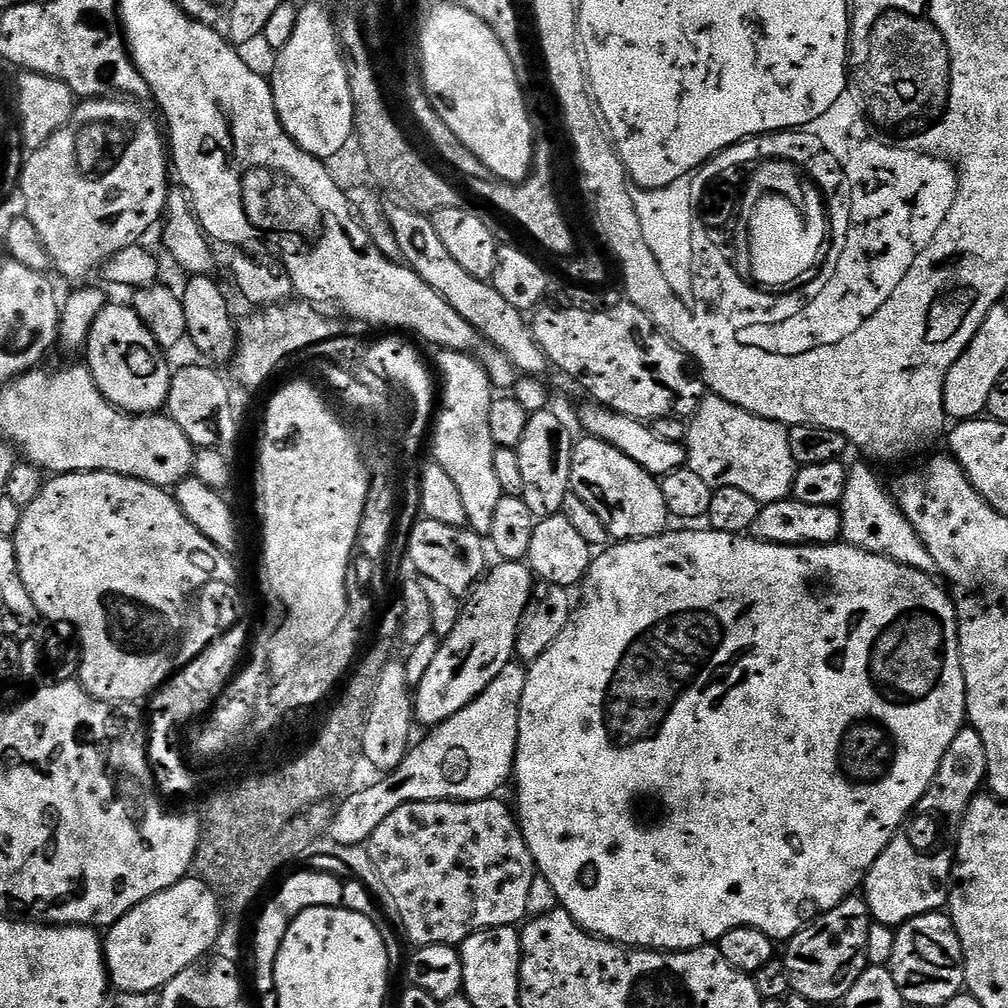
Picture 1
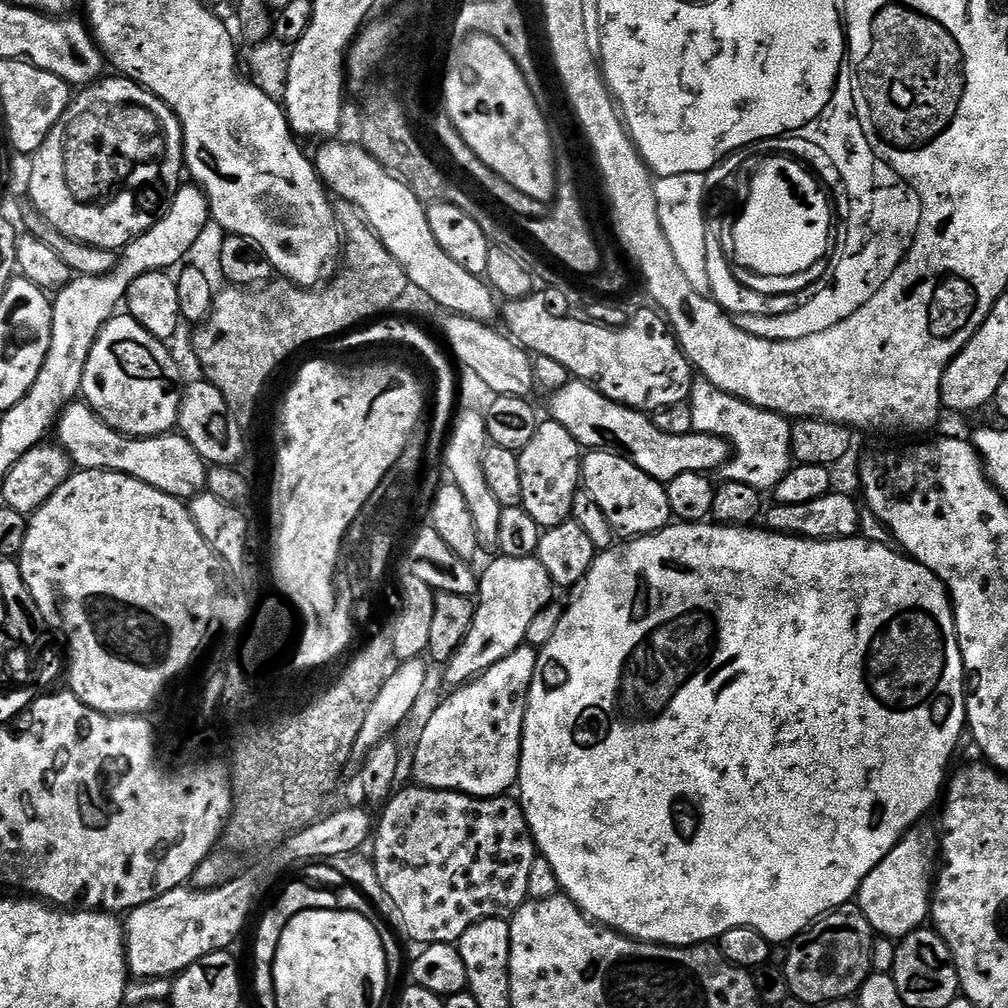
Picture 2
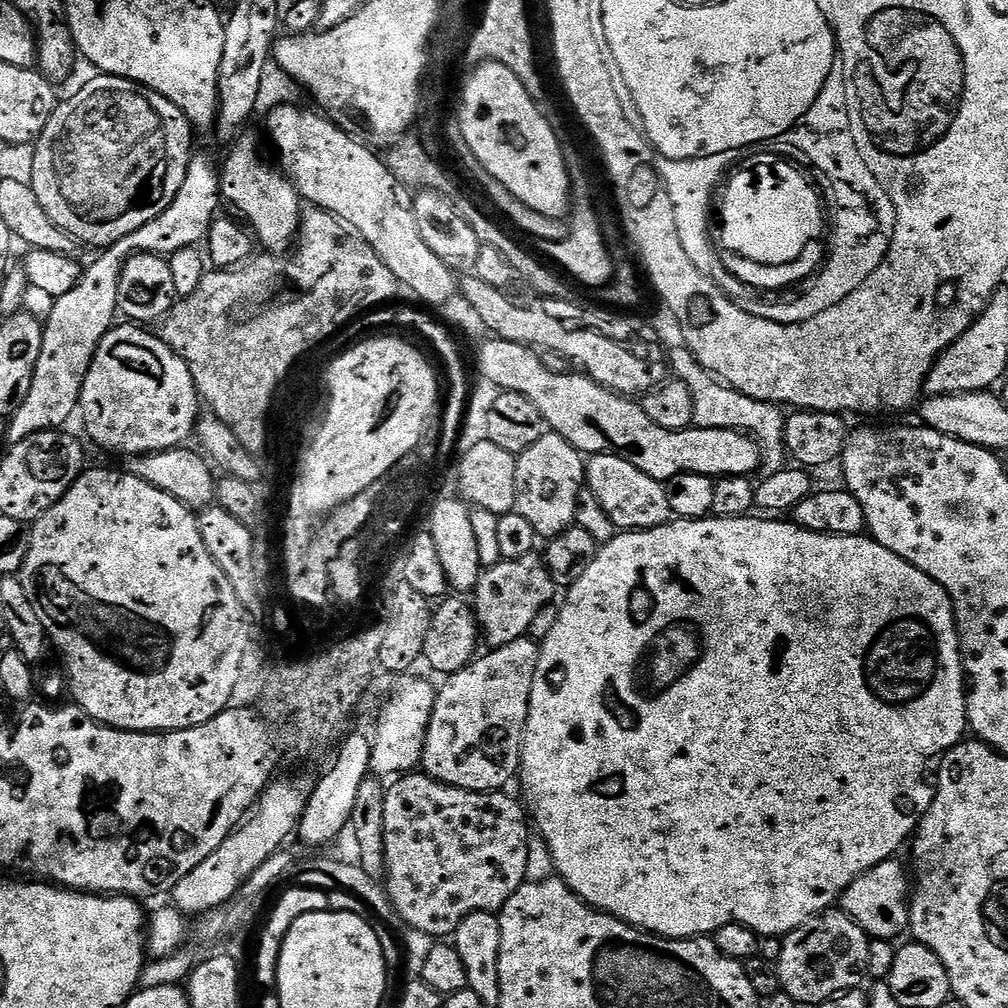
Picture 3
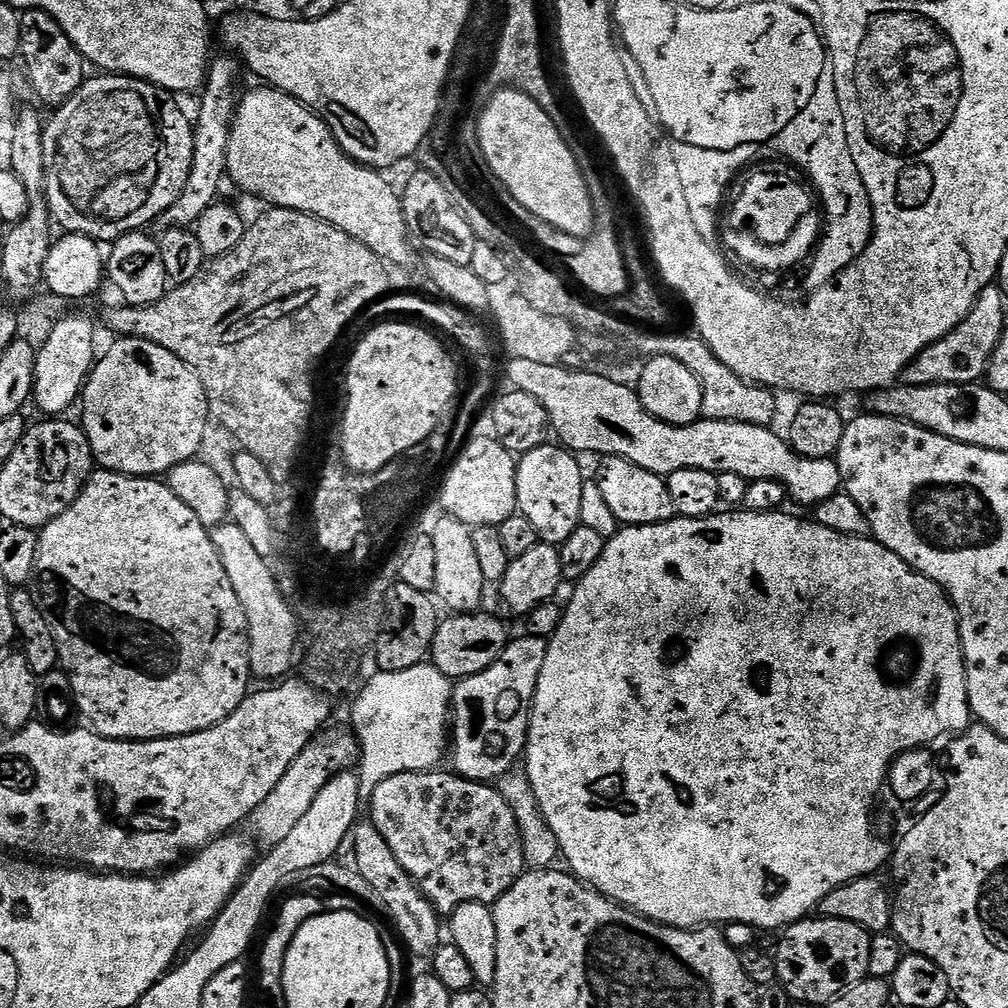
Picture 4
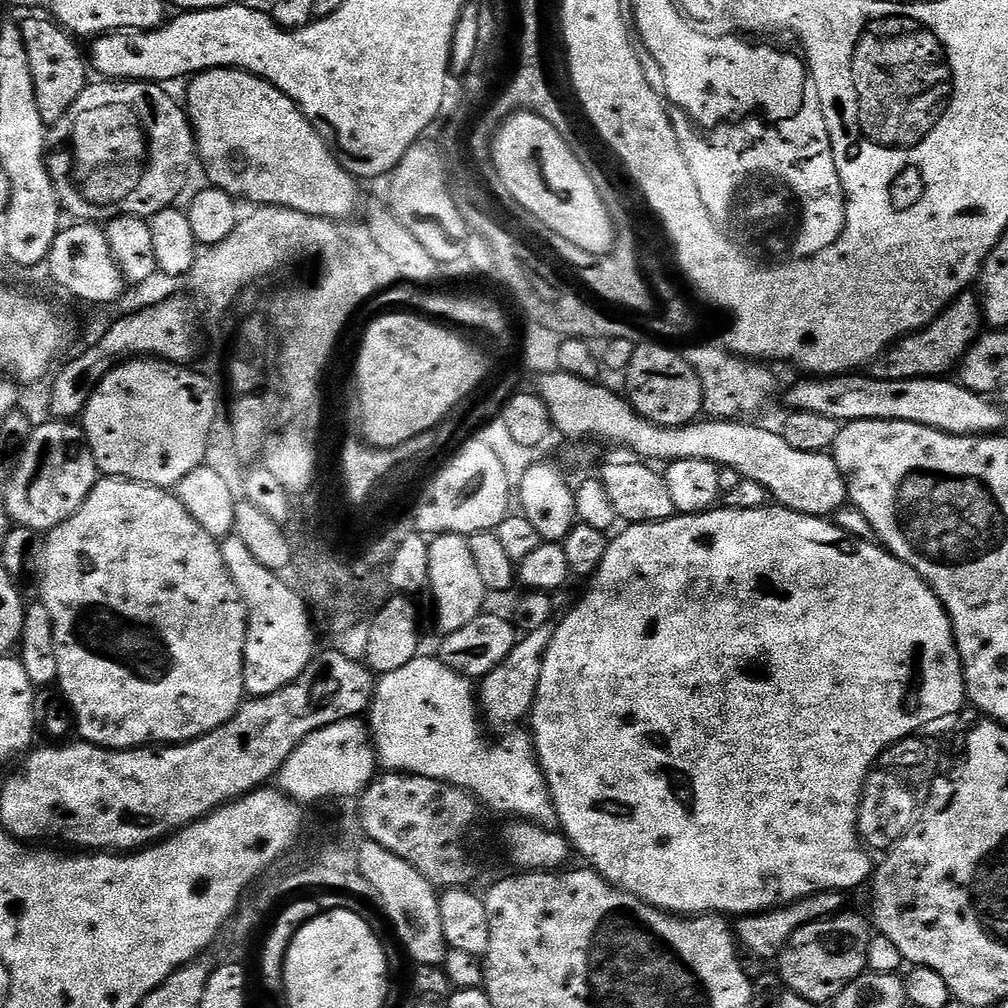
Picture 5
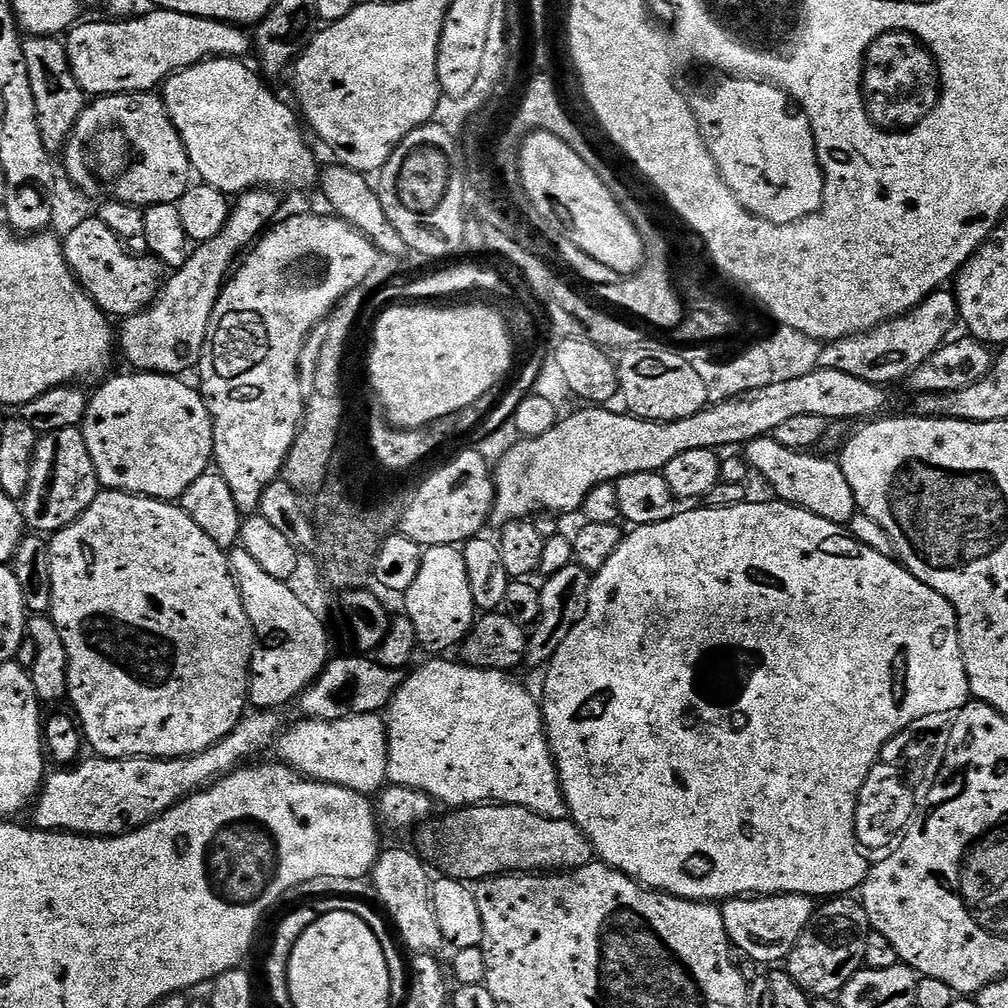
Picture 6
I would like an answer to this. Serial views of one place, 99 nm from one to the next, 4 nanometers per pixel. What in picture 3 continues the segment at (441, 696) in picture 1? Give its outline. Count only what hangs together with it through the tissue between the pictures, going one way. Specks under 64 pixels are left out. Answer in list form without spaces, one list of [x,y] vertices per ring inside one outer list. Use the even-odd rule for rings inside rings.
[[[533,554],[517,560],[501,560],[500,563],[487,569],[481,575],[474,593],[474,611],[482,629],[483,639],[489,640],[489,645],[492,648],[500,648],[503,644],[515,644],[523,641],[528,636],[534,618],[538,618],[538,610],[553,603],[555,596],[552,595],[558,592],[558,586],[552,580],[547,563],[541,557],[539,560],[538,557],[539,555]]]

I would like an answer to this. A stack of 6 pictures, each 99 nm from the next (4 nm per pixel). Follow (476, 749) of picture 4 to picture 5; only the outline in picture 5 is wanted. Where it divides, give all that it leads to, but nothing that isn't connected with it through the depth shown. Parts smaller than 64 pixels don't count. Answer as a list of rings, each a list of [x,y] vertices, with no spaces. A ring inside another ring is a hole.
[[[546,627],[542,630],[534,630],[533,632],[521,635],[519,639],[517,639],[514,650],[510,650],[510,654],[507,658],[505,658],[503,662],[492,671],[492,673],[483,677],[483,679],[479,681],[478,708],[489,729],[491,729],[490,727],[508,728],[504,730],[515,729],[517,725],[519,725],[516,723],[518,723],[523,716],[525,719],[525,717],[531,713],[532,703],[536,700],[538,682],[542,678],[542,662],[548,653],[548,647],[552,641],[552,633],[553,629],[551,627]]]

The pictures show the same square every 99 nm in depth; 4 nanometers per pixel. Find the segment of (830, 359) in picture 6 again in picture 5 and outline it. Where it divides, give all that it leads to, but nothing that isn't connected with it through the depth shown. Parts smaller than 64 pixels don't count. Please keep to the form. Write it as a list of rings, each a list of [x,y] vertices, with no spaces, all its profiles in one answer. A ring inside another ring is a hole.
[[[967,290],[956,297],[939,316],[933,318],[919,332],[905,336],[903,340],[897,340],[883,355],[877,357],[870,365],[870,374],[879,380],[913,380],[914,378],[944,378],[948,372],[957,367],[960,359],[967,354],[969,346],[982,334],[984,324],[984,312],[980,308],[980,297],[975,291]]]

